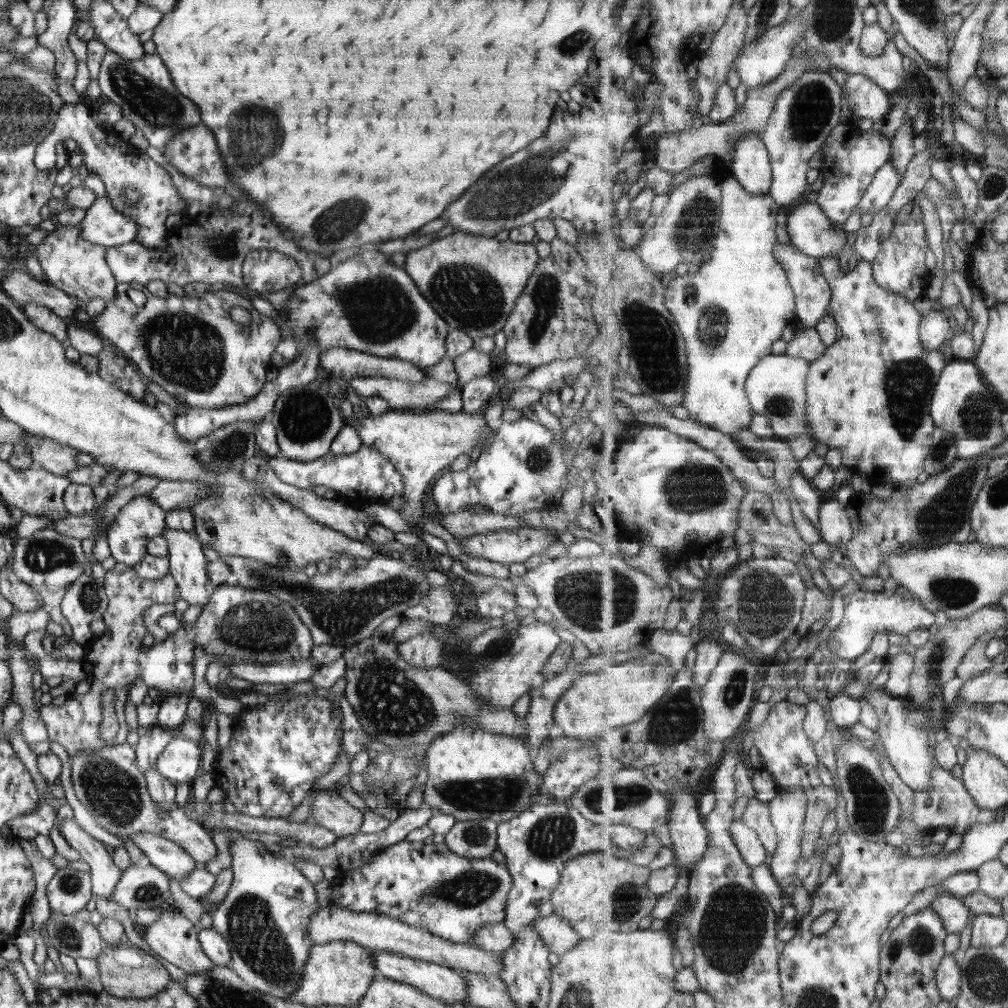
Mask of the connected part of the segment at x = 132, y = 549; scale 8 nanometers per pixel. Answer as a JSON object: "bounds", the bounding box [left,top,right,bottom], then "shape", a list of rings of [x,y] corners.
{"bounds":[105,492,165,566],"shape":[[[151,492],[130,499],[130,502],[118,511],[105,534],[111,555],[115,560],[128,566],[139,564],[141,558],[148,553],[147,542],[164,530],[165,513],[165,510],[151,499]]]}

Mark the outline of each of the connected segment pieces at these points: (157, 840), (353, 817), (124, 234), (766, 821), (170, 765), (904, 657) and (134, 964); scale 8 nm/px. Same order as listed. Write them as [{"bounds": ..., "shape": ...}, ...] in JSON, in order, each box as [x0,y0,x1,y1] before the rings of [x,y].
[{"bounds":[131,832,196,882],"shape":[[[137,832],[131,834],[131,839],[145,854],[146,862],[179,882],[191,870],[196,869],[195,860],[182,847],[167,838],[149,832]]]},{"bounds":[311,791,364,838],"shape":[[[319,791],[311,806],[312,818],[331,830],[338,838],[360,832],[364,818],[359,809],[352,807],[335,791]]]},{"bounds":[81,196,139,249],"shape":[[[108,196],[95,200],[81,223],[81,235],[88,241],[110,249],[135,241],[139,226],[122,211],[114,209]]]},{"bounds":[743,796,780,855],"shape":[[[756,796],[749,801],[743,817],[750,826],[761,834],[768,850],[774,855],[780,844],[779,830],[773,821],[771,804],[765,800],[758,800]]]},{"bounds":[156,727,202,784],"shape":[[[180,727],[168,734],[171,741],[158,756],[156,769],[167,780],[173,780],[175,784],[180,782],[192,782],[198,774],[202,773],[202,737],[192,742],[180,737]]]},{"bounds":[886,653,918,696],"shape":[[[900,653],[890,659],[890,678],[886,688],[894,696],[911,695],[913,690],[913,676],[918,666],[916,654]]]},{"bounds":[96,944,172,998],"shape":[[[132,944],[103,949],[96,960],[99,962],[99,977],[103,990],[120,998],[150,998],[167,988],[172,979],[168,970],[152,954],[134,948]]]}]

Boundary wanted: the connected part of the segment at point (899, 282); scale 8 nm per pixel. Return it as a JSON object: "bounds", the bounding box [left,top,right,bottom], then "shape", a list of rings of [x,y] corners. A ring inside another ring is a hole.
{"bounds":[875,206,935,302],"shape":[[[915,206],[914,212],[904,209],[898,216],[898,226],[894,229],[894,234],[884,243],[884,250],[880,253],[875,264],[876,280],[892,292],[899,292],[906,295],[912,302],[926,295],[928,286],[932,282],[935,274],[928,266],[928,252],[932,250],[930,246],[930,236],[928,236],[928,226],[924,222],[924,210],[922,206]]]}

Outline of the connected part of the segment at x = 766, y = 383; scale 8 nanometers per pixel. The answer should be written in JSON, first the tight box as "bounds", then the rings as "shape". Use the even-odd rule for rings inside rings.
{"bounds":[747,352,812,440],"shape":[[[787,352],[767,356],[752,371],[747,382],[747,389],[758,413],[768,415],[779,438],[788,440],[794,434],[811,434],[810,422],[807,419],[809,405],[808,377],[812,361]]]}

